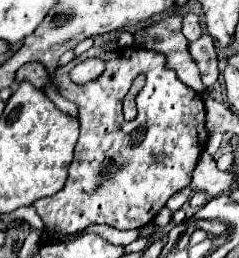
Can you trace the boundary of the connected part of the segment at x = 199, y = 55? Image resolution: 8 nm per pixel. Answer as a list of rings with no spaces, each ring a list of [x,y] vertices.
[[[202,35],[198,41],[190,43],[190,55],[200,69],[202,83],[210,89],[218,81],[218,55],[214,49],[214,39],[210,35]]]

